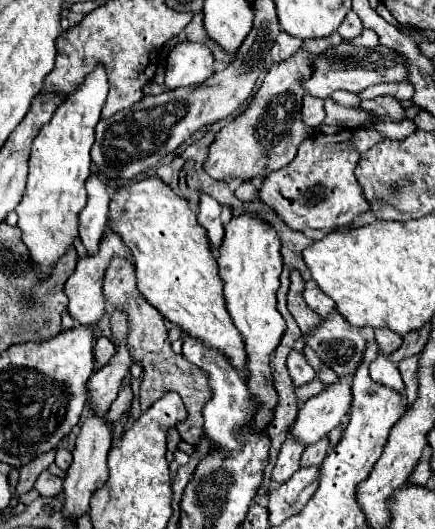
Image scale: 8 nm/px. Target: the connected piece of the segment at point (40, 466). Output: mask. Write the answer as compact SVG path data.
M50 450L48 454L40 454L38 458L34 458L32 462L28 462L26 466L22 466L22 468L20 468L18 492L20 492L20 494L28 492L28 490L34 486L36 478L54 462L54 458L56 458L56 450Z

